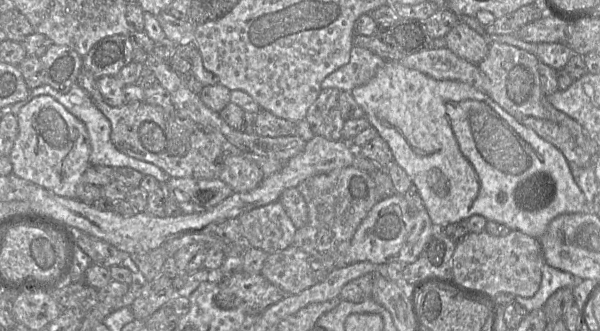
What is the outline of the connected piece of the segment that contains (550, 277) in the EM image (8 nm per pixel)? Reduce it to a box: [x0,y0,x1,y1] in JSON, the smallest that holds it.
[516,263,579,312]

